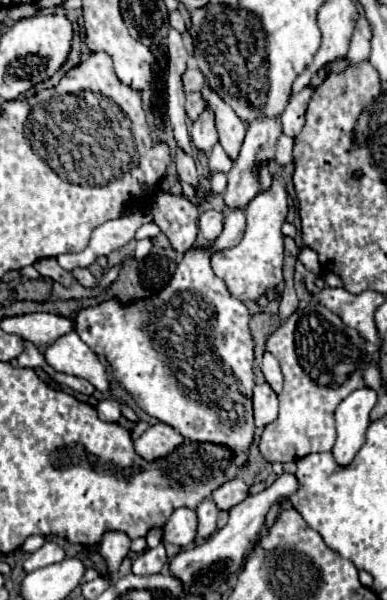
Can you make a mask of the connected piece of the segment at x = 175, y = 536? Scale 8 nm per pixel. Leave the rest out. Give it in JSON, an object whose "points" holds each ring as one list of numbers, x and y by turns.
{"points":[[187,507,175,509,163,527,163,539,173,545,187,547,195,541,195,537,197,537,197,513]]}

